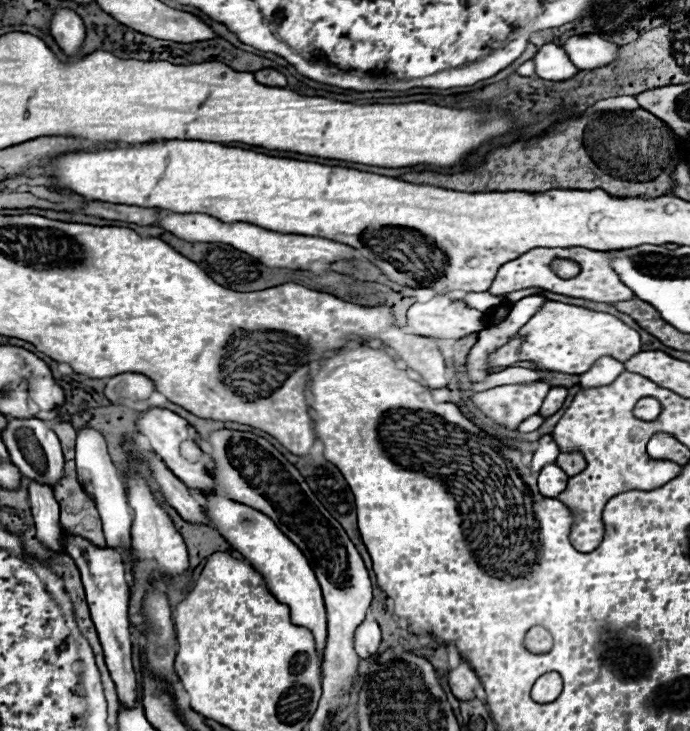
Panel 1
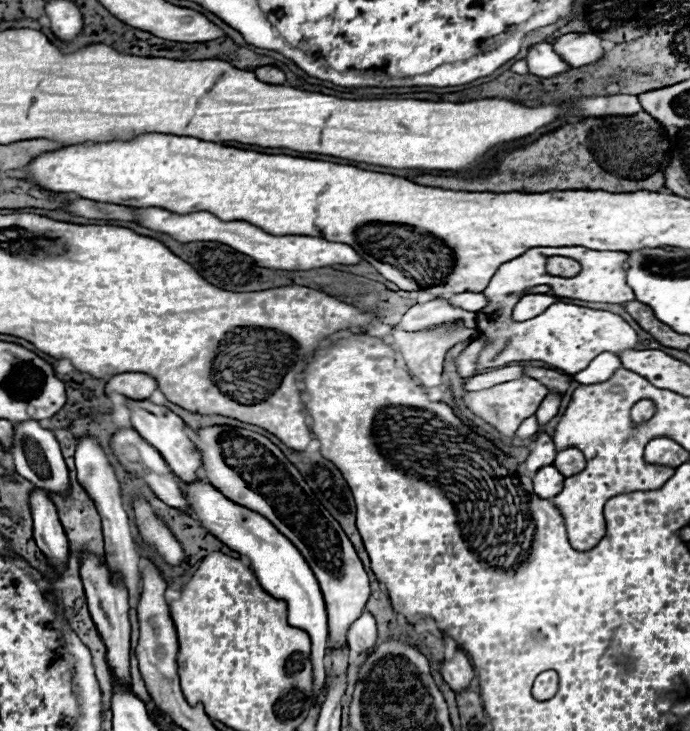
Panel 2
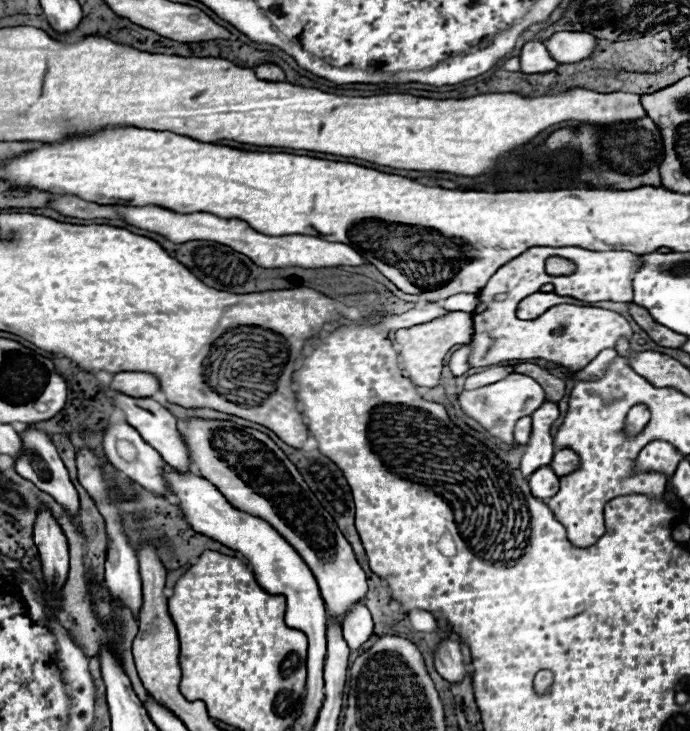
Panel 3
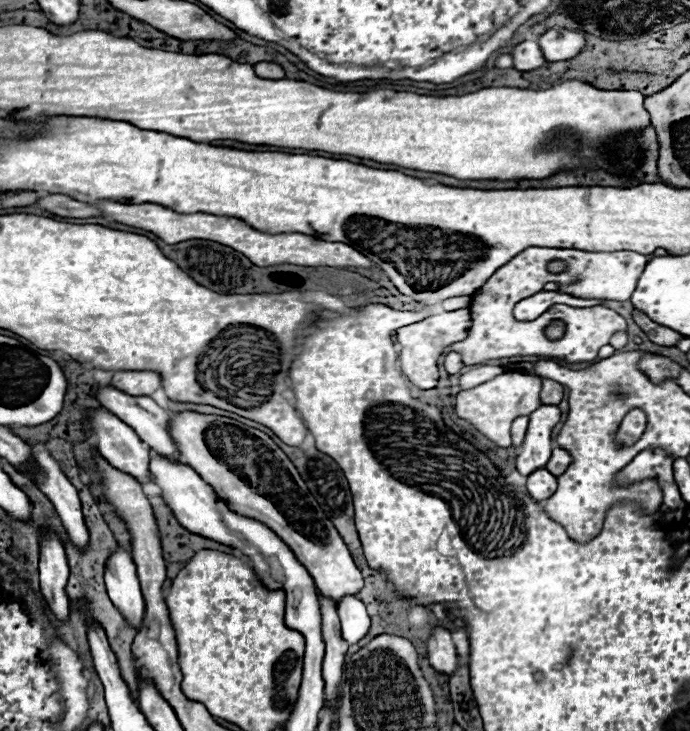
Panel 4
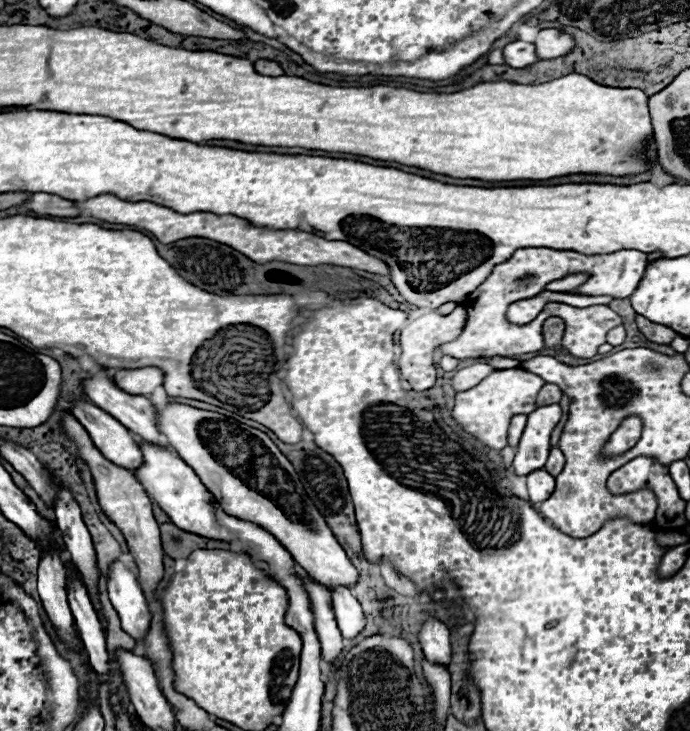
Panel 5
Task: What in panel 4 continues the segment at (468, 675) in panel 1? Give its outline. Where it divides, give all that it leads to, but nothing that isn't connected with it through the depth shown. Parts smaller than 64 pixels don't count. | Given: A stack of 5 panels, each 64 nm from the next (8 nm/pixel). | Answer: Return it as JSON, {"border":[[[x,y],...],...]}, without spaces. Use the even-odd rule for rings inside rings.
{"border":[[[444,628],[432,630],[432,636],[428,640],[428,660],[432,668],[436,668],[440,674],[446,674],[446,676],[452,676],[460,668],[456,646],[448,630]]]}

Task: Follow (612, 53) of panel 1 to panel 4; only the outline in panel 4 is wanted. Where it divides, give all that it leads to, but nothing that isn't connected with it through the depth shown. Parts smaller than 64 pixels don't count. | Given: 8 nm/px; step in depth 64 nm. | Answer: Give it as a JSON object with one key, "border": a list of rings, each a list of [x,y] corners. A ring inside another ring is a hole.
{"border":[[[550,30],[544,36],[540,36],[538,42],[546,60],[550,62],[576,58],[586,46],[584,34],[570,32],[570,30]]]}

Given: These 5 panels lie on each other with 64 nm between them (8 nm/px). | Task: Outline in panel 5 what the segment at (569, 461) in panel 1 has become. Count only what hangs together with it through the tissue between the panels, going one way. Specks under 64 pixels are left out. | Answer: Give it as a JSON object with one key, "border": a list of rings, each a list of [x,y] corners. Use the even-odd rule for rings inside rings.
{"border":[[[552,448],[552,450],[550,450],[550,458],[548,458],[548,462],[546,462],[544,468],[546,468],[552,476],[558,476],[558,474],[562,472],[564,464],[566,464],[564,454],[562,454],[558,448]]]}

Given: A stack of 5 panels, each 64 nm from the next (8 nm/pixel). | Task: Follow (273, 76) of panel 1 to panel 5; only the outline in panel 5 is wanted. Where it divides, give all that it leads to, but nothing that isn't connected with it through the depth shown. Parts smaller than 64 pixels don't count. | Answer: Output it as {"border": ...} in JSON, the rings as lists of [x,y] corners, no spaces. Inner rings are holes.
{"border":[[[258,60],[258,62],[254,62],[254,68],[262,76],[282,76],[284,74],[284,70],[280,68],[280,64],[270,62],[270,60]]]}

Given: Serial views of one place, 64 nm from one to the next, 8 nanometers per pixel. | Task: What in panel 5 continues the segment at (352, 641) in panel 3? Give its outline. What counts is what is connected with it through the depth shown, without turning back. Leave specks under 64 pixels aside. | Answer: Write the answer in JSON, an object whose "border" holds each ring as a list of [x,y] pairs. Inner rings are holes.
{"border":[[[336,588],[332,592],[332,600],[334,600],[336,622],[340,626],[342,636],[348,640],[354,640],[366,626],[366,618],[360,602],[352,596],[348,588]]]}

